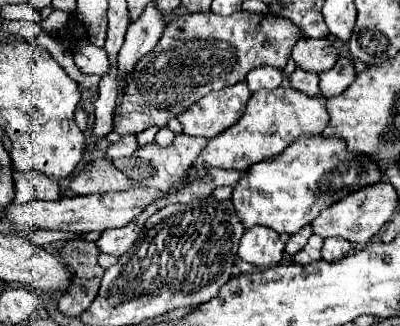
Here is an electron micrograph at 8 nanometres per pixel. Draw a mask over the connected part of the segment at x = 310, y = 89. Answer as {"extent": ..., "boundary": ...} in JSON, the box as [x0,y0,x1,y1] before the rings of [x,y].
{"extent":[289,68,321,96],"boundary":[[[297,68],[291,78],[289,78],[291,86],[307,96],[319,96],[321,94],[321,88],[319,88],[319,76],[317,74],[311,74],[311,72],[305,72],[301,68]]]}

